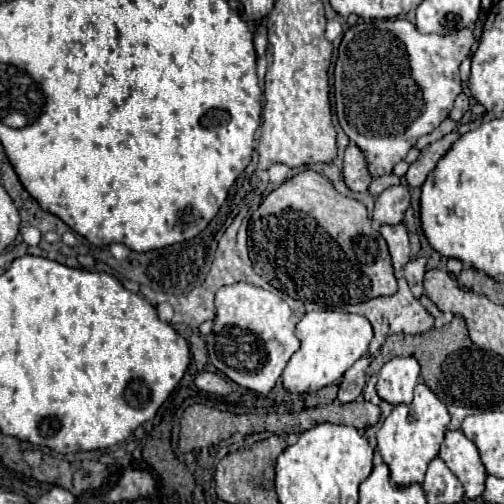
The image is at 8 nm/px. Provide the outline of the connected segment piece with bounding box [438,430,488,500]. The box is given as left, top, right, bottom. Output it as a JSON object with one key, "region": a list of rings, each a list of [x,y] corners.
{"region":[[[454,430],[444,436],[438,456],[446,462],[446,466],[462,482],[466,496],[470,500],[476,500],[484,494],[484,488],[486,488],[484,482],[488,476],[486,468],[480,460],[478,448],[464,436],[462,430]]]}

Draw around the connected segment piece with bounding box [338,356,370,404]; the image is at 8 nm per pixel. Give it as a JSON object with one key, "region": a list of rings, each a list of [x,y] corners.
{"region":[[[364,356],[342,376],[340,386],[338,386],[338,400],[342,404],[354,402],[362,394],[364,384],[366,384],[366,368],[368,368],[368,364],[370,364],[370,356]]]}

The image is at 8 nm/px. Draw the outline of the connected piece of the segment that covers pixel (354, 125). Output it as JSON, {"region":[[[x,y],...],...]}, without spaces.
{"region":[[[360,20],[348,28],[336,60],[334,96],[338,120],[352,142],[356,142],[368,160],[368,170],[374,178],[392,174],[392,168],[406,158],[408,150],[424,134],[430,134],[442,120],[448,118],[456,96],[462,92],[460,62],[468,56],[474,42],[472,28],[462,28],[454,34],[422,34],[410,20]]]}

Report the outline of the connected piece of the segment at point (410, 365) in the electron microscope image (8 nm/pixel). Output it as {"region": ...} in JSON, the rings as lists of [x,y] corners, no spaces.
{"region":[[[392,358],[378,374],[378,396],[390,404],[412,402],[412,392],[420,376],[420,364],[416,358]]]}

